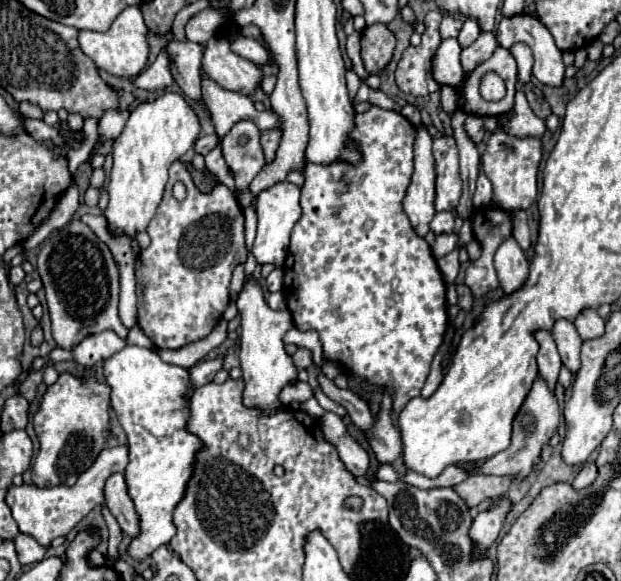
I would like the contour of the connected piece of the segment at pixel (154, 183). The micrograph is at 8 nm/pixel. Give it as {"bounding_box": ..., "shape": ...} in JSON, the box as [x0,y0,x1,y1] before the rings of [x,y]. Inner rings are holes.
{"bounding_box":[103,91,201,251],"shape":[[[167,91],[161,97],[145,101],[133,109],[123,133],[115,139],[111,181],[107,185],[109,207],[103,215],[107,217],[111,231],[125,233],[133,239],[135,251],[139,251],[135,233],[145,231],[153,219],[163,197],[169,165],[195,145],[199,133],[201,125],[195,109],[179,93]]]}

